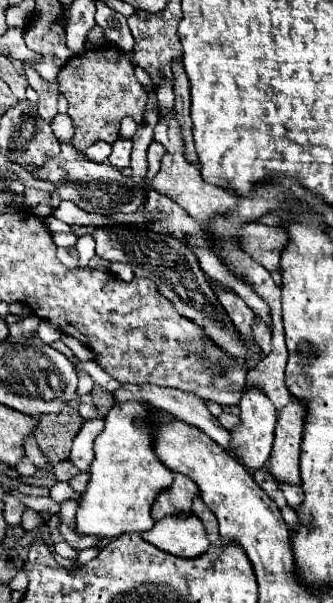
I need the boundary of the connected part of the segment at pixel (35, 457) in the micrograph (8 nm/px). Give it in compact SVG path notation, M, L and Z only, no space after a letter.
M33 436L27 438L27 442L25 442L25 454L27 454L27 458L29 458L35 466L43 466L43 464L45 464L45 460L43 460L43 456L41 456L41 450L39 450L39 446L37 446L37 442L35 442Z

